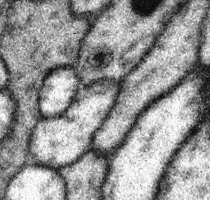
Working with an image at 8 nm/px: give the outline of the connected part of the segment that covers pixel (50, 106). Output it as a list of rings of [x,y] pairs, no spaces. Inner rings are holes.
[[[73,67],[52,70],[39,92],[38,107],[44,118],[63,114],[78,92],[80,79]]]

